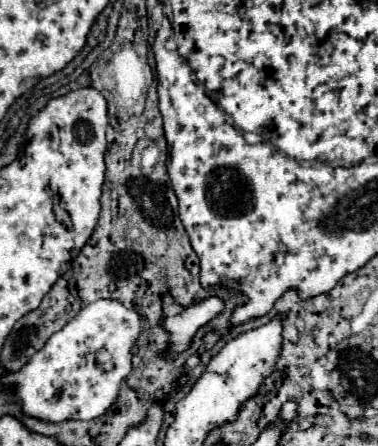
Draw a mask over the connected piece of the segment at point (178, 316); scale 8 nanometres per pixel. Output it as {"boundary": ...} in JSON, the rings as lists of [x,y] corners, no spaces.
{"boundary":[[[168,291],[160,295],[160,299],[164,299],[164,331],[168,331],[168,339],[172,339],[172,355],[168,355],[168,359],[184,353],[192,345],[196,331],[224,311],[224,301],[218,295],[196,299],[190,307],[178,305]]]}

